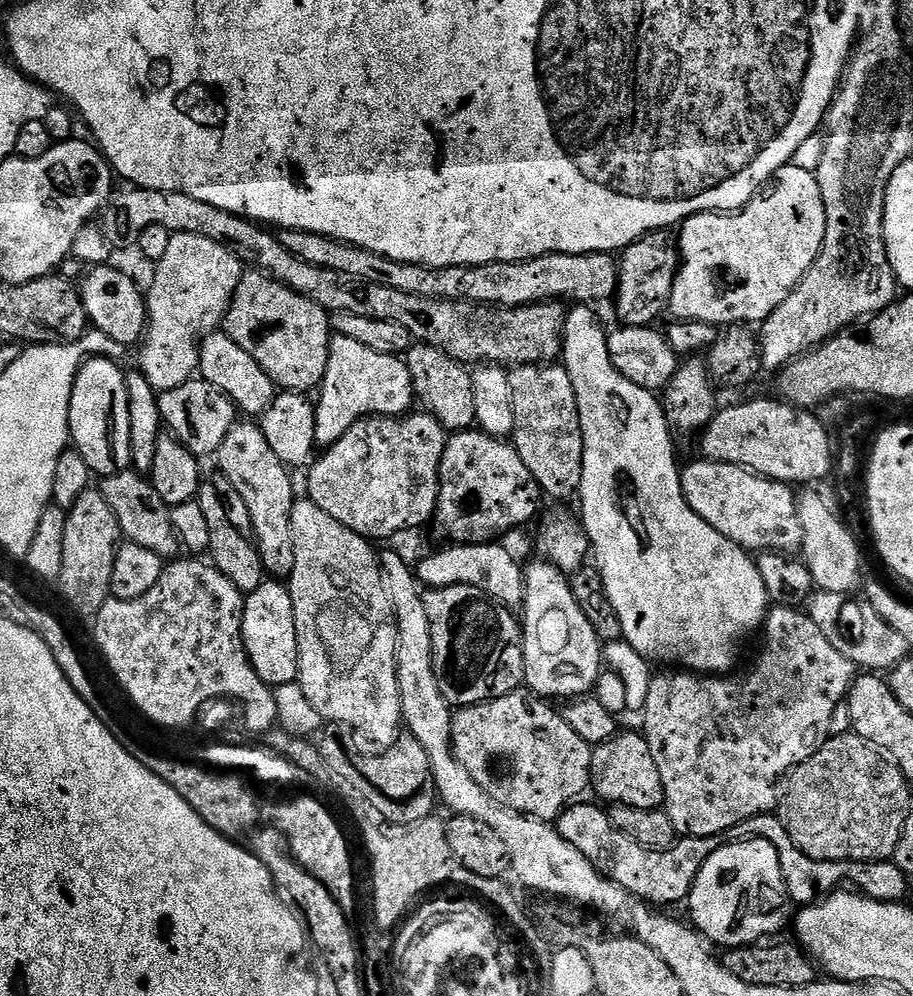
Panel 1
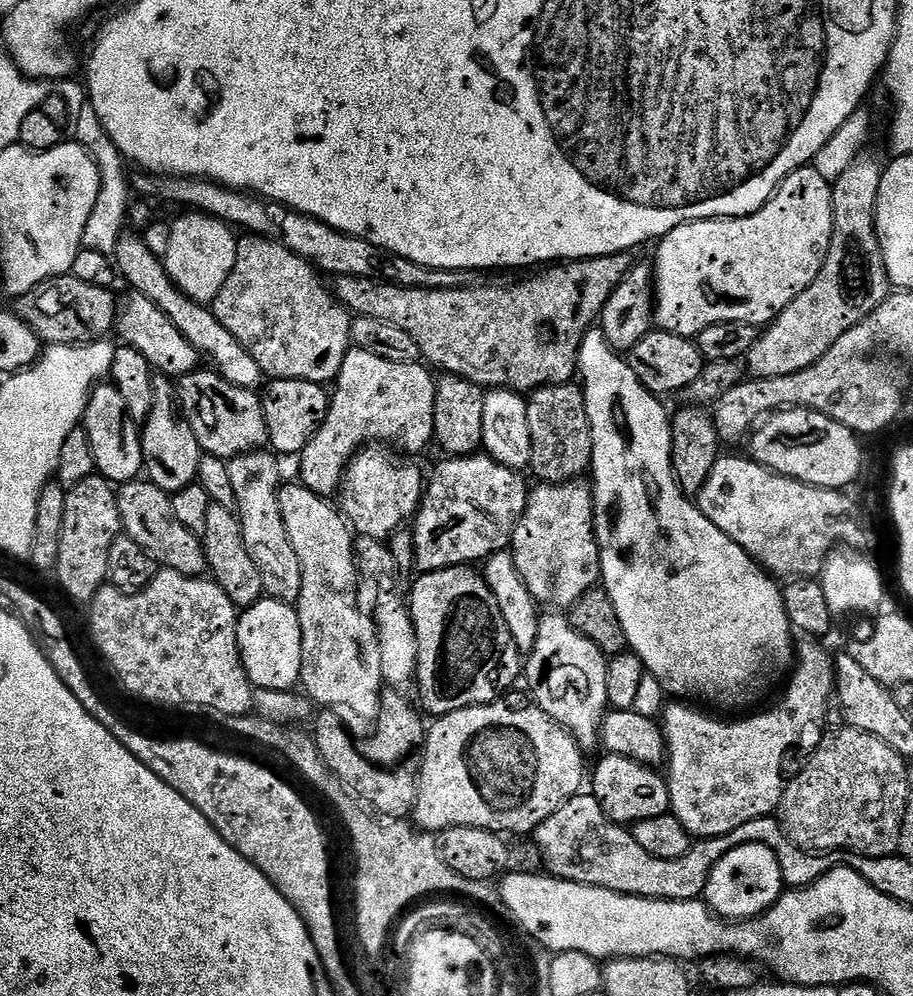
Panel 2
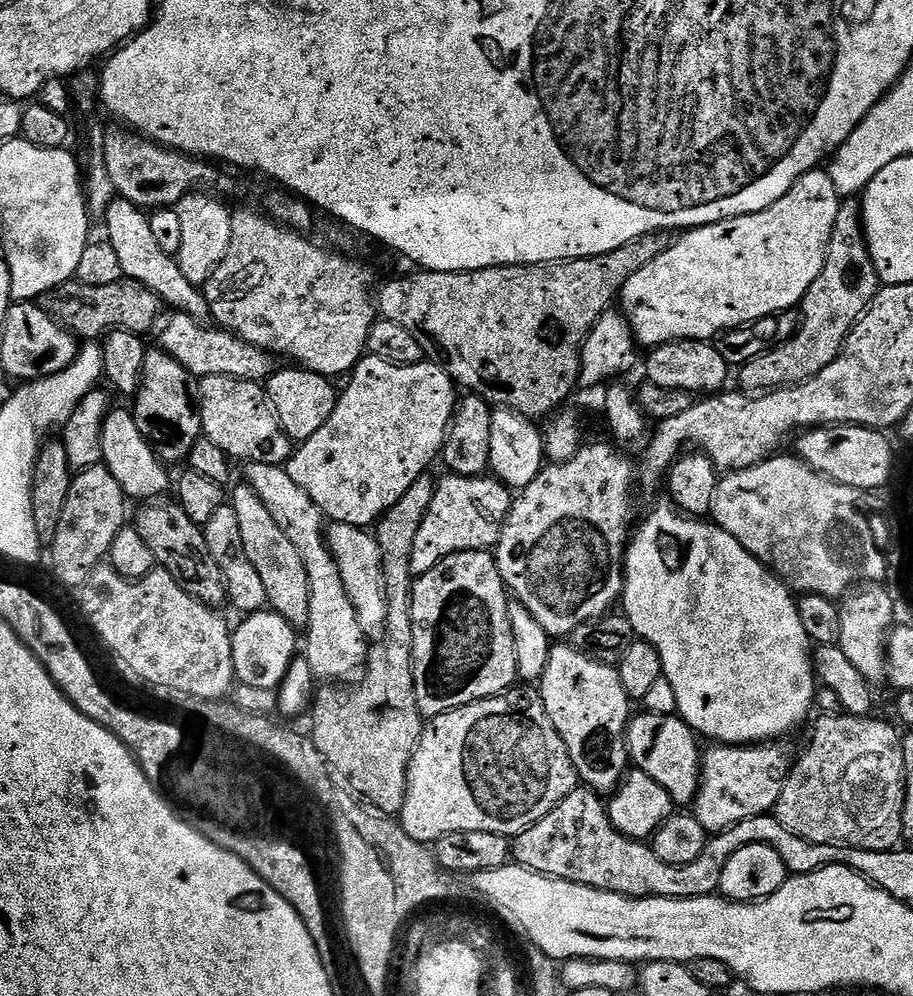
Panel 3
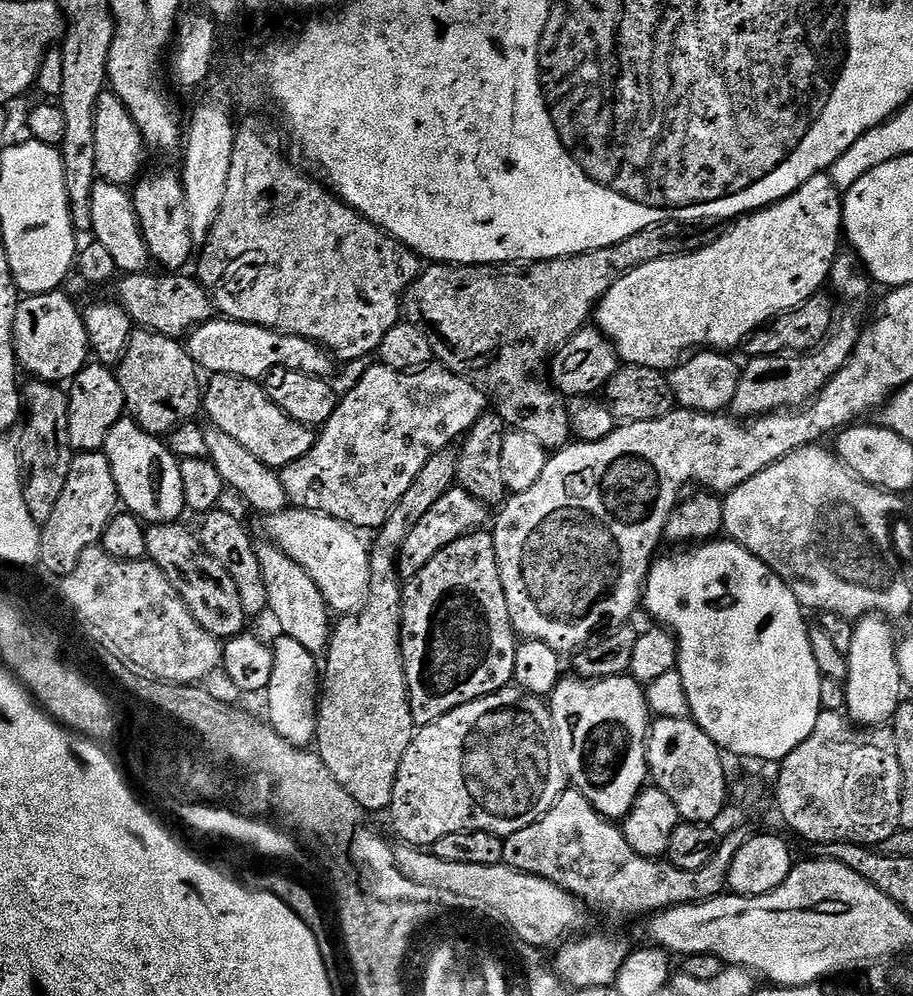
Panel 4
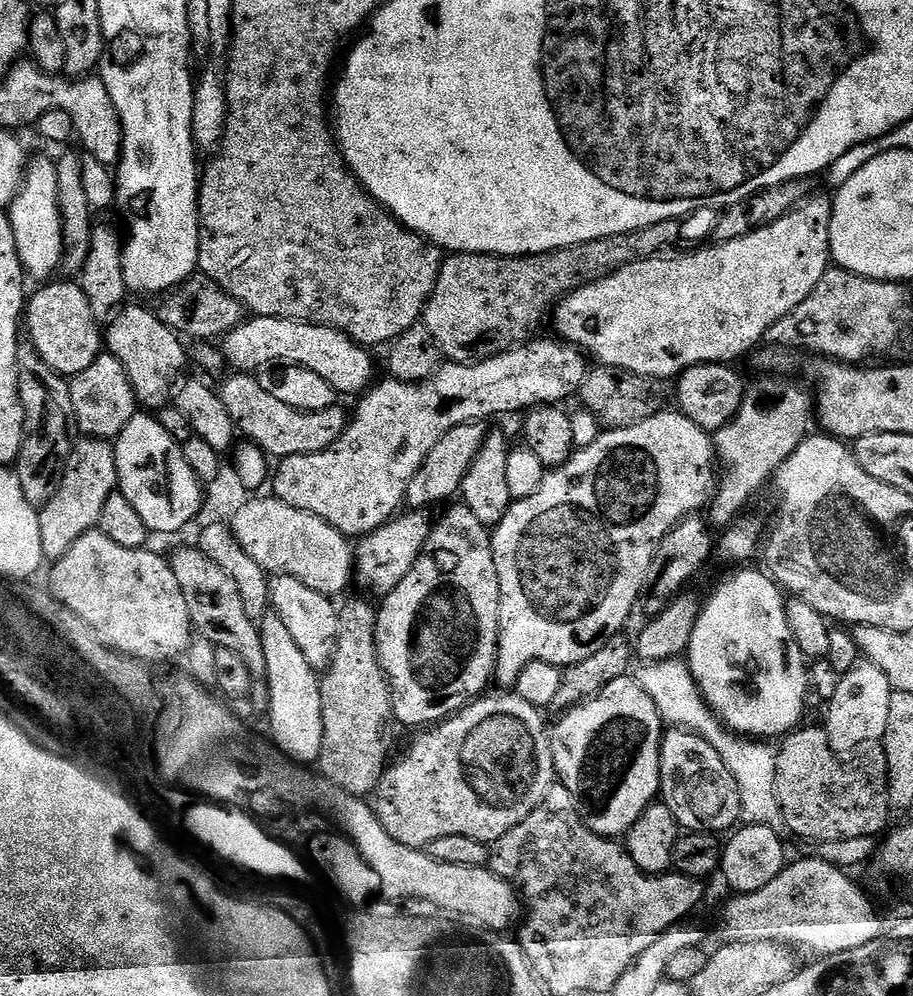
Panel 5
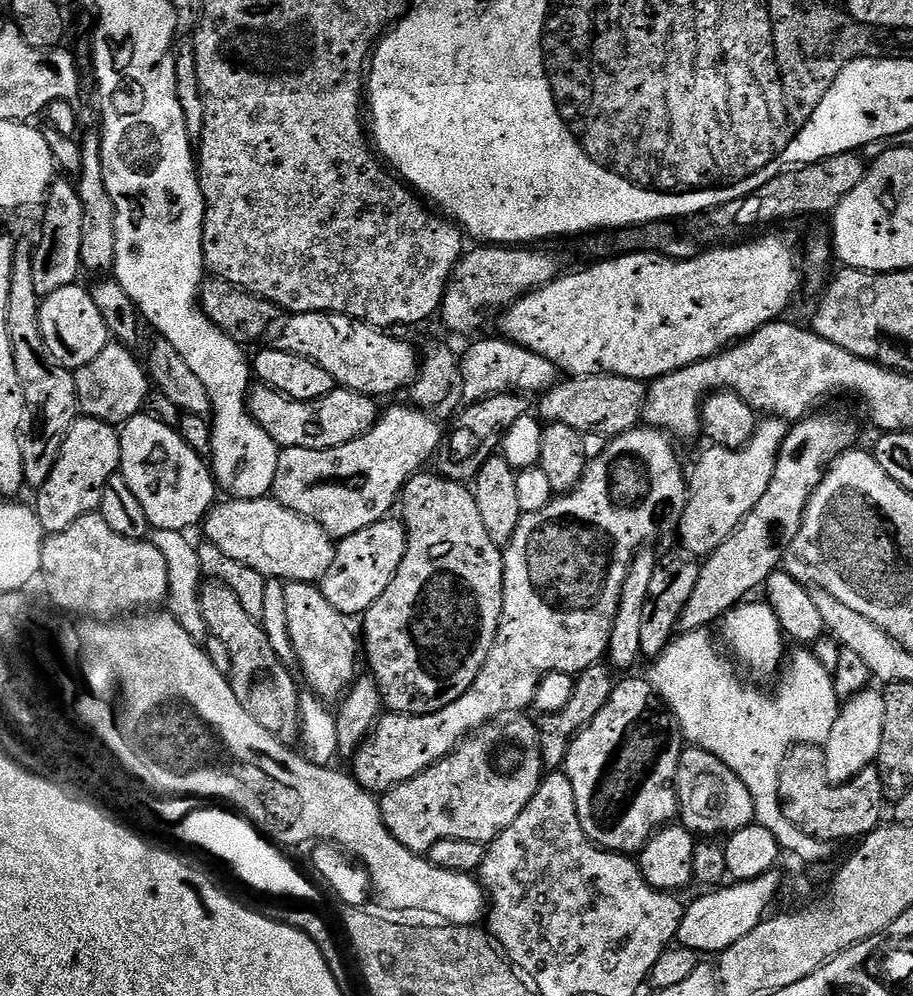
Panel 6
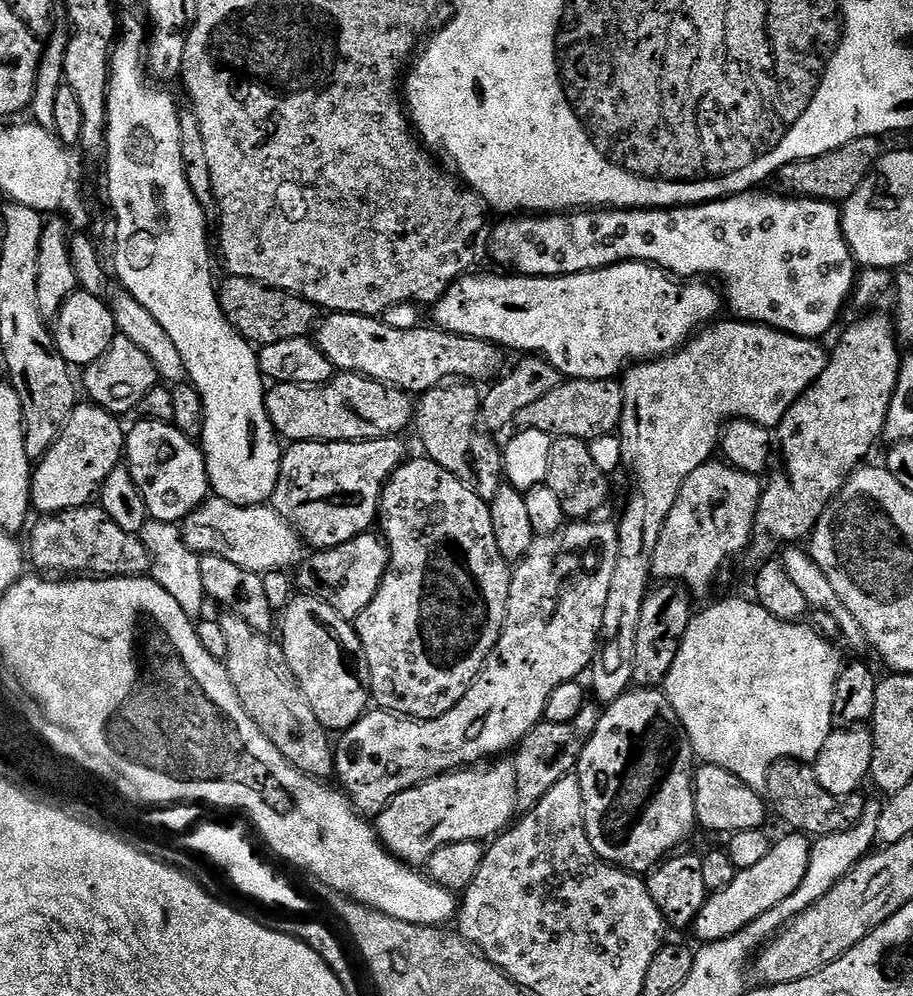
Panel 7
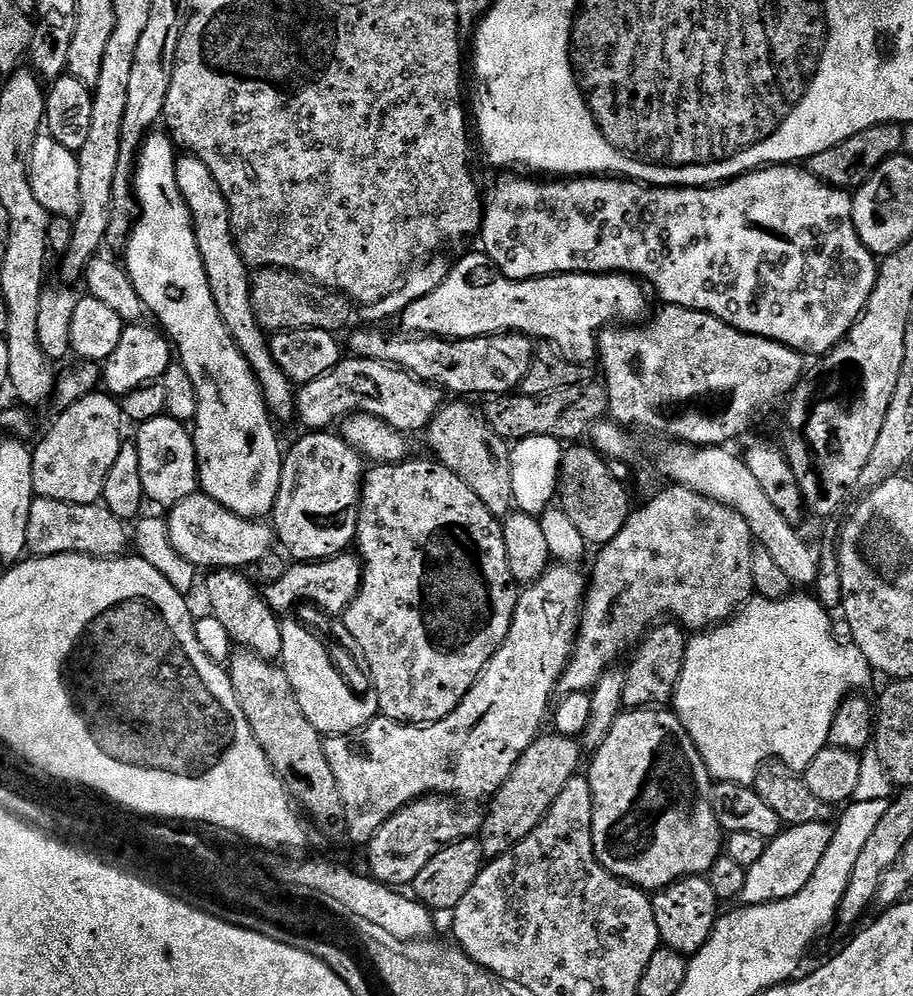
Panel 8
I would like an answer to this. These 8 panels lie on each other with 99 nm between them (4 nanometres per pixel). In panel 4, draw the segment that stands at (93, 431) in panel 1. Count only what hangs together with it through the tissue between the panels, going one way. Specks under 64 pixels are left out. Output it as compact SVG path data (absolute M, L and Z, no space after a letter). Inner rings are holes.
M130 418L112 427L102 449L110 462L121 505L145 525L170 524L185 515L180 460L161 437L142 430Z

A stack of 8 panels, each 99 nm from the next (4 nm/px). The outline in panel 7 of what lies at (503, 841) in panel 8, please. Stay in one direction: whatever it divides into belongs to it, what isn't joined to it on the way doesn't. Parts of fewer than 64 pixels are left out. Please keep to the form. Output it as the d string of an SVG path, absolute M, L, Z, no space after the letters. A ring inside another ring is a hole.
M585 703L578 718L570 718L570 722L550 722L544 720L535 724L520 740L514 749L512 765L516 771L516 807L521 813L530 811L542 797L562 778L573 775L576 764L580 760L582 750L588 739L598 730L601 709L595 703Z

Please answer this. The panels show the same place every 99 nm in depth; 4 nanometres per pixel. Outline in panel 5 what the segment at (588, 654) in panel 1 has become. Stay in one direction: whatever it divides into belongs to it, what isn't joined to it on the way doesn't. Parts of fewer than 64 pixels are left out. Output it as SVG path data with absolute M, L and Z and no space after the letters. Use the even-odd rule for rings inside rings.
M627 675L610 682L600 695L585 704L575 705L559 719L550 728L559 783L564 784L576 799L580 817L591 832L609 838L627 837L628 831L660 796L660 747L664 741L666 721L658 706L654 706L654 698L646 694L639 679Z

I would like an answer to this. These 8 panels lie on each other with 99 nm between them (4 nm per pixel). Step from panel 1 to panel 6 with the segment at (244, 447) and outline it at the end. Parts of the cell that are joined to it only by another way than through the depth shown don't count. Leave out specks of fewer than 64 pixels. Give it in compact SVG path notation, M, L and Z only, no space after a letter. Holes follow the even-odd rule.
M285 583L287 625L290 642L296 651L295 663L304 675L303 683L324 702L339 701L356 683L358 636L352 633L349 621L321 594L316 584Z

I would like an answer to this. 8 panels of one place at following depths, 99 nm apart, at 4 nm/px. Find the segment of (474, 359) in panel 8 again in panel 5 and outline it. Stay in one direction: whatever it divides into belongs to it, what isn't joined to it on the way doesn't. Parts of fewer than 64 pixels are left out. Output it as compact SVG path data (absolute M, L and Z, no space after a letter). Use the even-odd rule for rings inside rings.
M253 315L222 337L222 355L229 365L236 367L233 369L237 373L256 374L261 368L269 366L297 364L326 378L337 394L344 395L345 392L353 397L363 393L373 383L372 356L368 352L371 351L365 345L351 340L337 328L273 316Z

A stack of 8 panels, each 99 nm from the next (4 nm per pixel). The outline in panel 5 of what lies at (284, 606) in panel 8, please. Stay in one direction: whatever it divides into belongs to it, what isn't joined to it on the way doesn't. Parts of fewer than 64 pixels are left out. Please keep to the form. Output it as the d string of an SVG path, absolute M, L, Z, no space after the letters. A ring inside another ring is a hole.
M408 510L369 532L367 536L359 537L354 548L355 583L360 583L368 592L377 592L380 598L394 590L394 586L398 586L398 582L410 574L414 562L426 546L434 523L433 517L428 517L428 514L424 510Z

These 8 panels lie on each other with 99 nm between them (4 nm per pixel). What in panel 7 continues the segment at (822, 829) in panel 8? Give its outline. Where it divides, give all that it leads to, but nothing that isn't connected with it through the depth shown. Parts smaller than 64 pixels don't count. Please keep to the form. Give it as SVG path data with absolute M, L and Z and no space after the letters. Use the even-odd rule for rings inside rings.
M788 834L780 841L773 843L768 849L766 858L749 868L741 868L736 873L734 882L720 892L709 895L702 906L694 925L694 933L704 944L713 944L722 938L730 938L738 934L754 918L766 914L766 910L774 910L778 902L786 902L794 890L798 890L802 878L806 878L806 866L810 866L810 854L813 841L804 834Z

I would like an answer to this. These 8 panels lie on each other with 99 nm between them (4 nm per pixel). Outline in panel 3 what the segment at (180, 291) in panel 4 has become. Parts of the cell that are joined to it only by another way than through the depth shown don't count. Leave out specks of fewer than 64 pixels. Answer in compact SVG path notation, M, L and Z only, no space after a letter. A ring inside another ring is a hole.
M120 279L108 286L88 286L79 282L60 284L42 297L42 306L73 336L84 342L96 342L110 332L145 334L157 327L162 301L142 282Z

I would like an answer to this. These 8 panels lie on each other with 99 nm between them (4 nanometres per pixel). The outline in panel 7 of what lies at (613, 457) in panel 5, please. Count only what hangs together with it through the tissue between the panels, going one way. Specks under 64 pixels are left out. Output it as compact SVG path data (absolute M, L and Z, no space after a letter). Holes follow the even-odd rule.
M589 518L587 520L568 522L564 524L560 531L550 533L548 536L537 535L536 539L533 540L528 548L528 555L512 568L512 581L510 582L510 594L508 595L508 605L506 606L506 618L504 619L504 628L500 632L498 642L494 646L494 650L490 650L488 663L484 665L484 669L480 671L478 678L470 686L470 690L466 690L464 697L454 706L454 710L450 710L433 720L401 718L395 712L369 710L365 712L364 717L358 723L350 726L347 732L343 733L335 741L335 775L337 777L340 776L341 782L339 781L339 783L342 785L343 791L361 816L365 818L379 816L380 811L395 796L402 794L406 790L410 790L414 786L425 784L427 780L433 780L436 776L443 776L445 772L476 766L481 762L488 762L493 758L500 758L505 754L511 753L523 736L530 734L533 726L544 720L546 702L550 702L550 694L554 690L558 690L558 686L562 686L566 682L580 680L583 677L583 672L585 675L591 669L592 660L596 656L596 649L600 642L602 614L606 610L606 598L610 594L610 578L614 574L614 562L618 558L618 538L620 537L617 525L613 521L611 524L608 520L600 519Z

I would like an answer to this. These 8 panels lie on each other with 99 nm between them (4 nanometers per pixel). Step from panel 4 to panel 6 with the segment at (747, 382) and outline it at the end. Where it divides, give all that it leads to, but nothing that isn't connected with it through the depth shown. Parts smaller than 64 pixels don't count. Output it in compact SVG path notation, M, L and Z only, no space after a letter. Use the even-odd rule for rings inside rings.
M764 418L756 425L756 433L743 448L718 448L708 446L693 466L687 477L688 495L683 505L684 513L680 516L680 540L684 543L683 551L693 558L706 558L718 546L722 546L733 534L736 527L758 506L762 494L766 494L766 486L770 486L770 478L774 478L774 466L778 462L778 454L782 442L786 438L789 425L780 418Z

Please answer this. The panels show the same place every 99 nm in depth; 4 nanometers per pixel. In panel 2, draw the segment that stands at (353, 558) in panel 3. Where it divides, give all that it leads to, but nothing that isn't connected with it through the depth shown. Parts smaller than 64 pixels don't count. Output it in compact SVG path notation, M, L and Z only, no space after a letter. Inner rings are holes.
M360 536L355 541L358 564L365 573L368 572L376 580L384 580L380 584L380 593L376 596L376 612L374 619L376 630L380 634L380 649L382 650L382 664L384 666L384 679L395 689L407 689L407 684L412 684L416 679L416 663L418 662L418 642L416 641L416 630L412 625L412 613L409 605L400 597L396 589L395 576L398 569L392 549L387 543L375 540L369 536Z

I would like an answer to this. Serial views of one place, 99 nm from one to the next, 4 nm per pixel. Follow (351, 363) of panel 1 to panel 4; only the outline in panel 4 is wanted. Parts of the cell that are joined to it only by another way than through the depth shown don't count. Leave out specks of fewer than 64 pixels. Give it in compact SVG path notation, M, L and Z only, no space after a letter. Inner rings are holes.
M379 362L373 364L373 368L366 369L361 374L360 381L345 396L343 393L339 397L334 414L319 429L310 454L302 454L302 458L298 458L294 462L287 464L284 468L279 469L280 481L286 490L288 501L291 505L298 508L305 508L311 512L325 512L326 515L332 516L336 520L342 521L343 524L349 525L357 530L365 530L364 528L379 530L383 528L385 522L390 518L394 506L398 506L402 494L406 494L406 490L410 490L410 482L414 482L414 478L418 478L418 470L422 470L422 466L426 466L426 462L430 462L430 458L435 452L441 452L443 448L455 445L461 437L472 429L474 422L478 422L478 418L486 411L490 404L489 397L481 388L475 388L469 380L464 380L458 374L450 371L449 368L443 366L425 366L419 370L399 372Z

